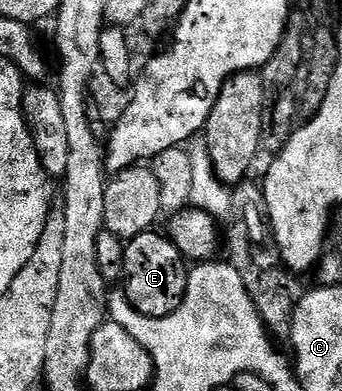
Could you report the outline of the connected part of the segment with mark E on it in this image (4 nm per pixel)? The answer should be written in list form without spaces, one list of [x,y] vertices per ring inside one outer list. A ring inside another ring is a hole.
[[[148,231],[130,238],[123,250],[123,272],[121,274],[122,292],[127,301],[138,313],[146,317],[168,317],[177,307],[181,307],[183,296],[187,290],[188,270],[185,266],[185,259],[177,251],[177,247],[171,242],[170,236],[159,234],[159,231]]]

